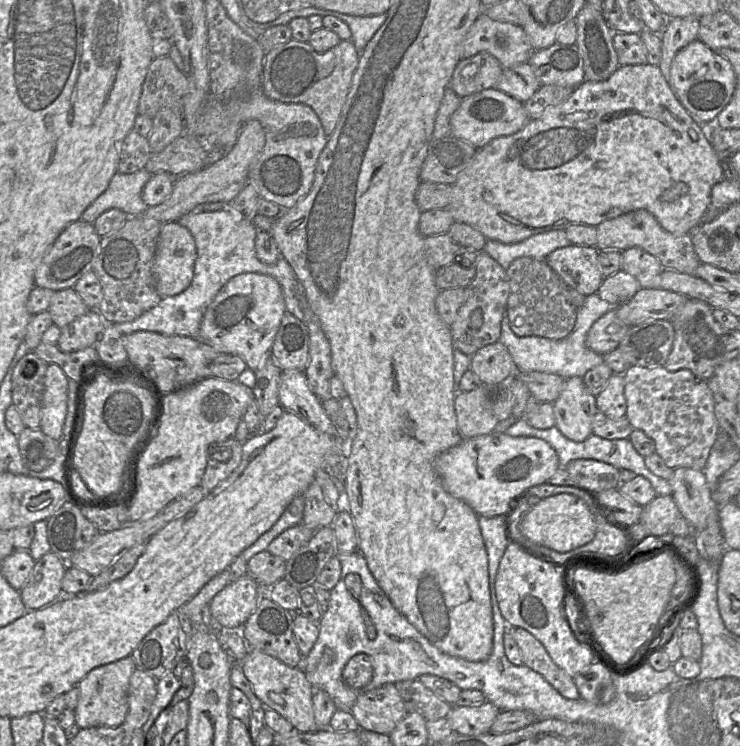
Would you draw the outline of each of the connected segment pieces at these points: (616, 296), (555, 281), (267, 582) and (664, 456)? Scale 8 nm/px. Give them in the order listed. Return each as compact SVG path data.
M623 270L603 279L597 293L612 307L629 301L640 289L637 280Z
M518 258L511 263L506 274L510 286L506 315L514 334L520 337L563 339L572 332L578 308L575 308L566 297L566 287L569 286L552 270L546 260Z
M267 550L257 553L248 561L248 574L260 588L271 588L284 578L285 571L286 561Z
M628 366L623 373L624 395L627 404L625 417L634 429L643 431L655 443L655 451L665 465L703 470L719 432L718 421L714 414L714 400L707 380L698 379L688 369L667 371L661 367Z

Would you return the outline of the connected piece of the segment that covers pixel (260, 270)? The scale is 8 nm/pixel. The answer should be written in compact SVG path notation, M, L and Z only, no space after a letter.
M209 202L199 205L194 211L183 215L177 222L186 227L195 239L197 257L192 282L182 293L162 297L158 305L135 320L114 323L114 327L122 335L149 331L166 336L198 338L204 314L220 290L234 276L249 272L275 278L282 288L286 310L304 321L301 288L291 265L284 257L271 265L259 260L255 249L258 229L251 221L242 217L240 213L235 213L227 208L226 203Z

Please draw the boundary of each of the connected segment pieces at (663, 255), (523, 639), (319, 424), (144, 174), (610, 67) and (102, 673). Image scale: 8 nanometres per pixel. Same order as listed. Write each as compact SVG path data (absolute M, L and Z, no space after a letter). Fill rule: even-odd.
M637 209L615 218L608 219L596 226L598 251L604 249L625 250L631 247L642 248L655 256L664 269L693 275L700 265L691 237L691 233L675 235L665 230L655 216L645 209Z
M513 625L508 627L508 632L511 633L520 649L523 664L542 675L564 698L579 699L580 694L574 678L552 660L543 644L522 627Z
M297 370L282 371L279 388L279 405L317 431L336 438L336 429L329 419L322 401L312 391L305 372Z
M145 169L134 173L115 173L107 187L82 213L83 221L94 223L103 212L117 208L128 216L142 216L148 205L142 199L142 190L152 173Z
M586 4L575 17L576 45L583 59L585 80L607 80L619 67L613 45L615 34L608 26L602 11Z
M131 655L118 661L92 669L79 683L79 698L74 710L75 724L79 729L92 727L118 727L128 713L128 686L137 669Z

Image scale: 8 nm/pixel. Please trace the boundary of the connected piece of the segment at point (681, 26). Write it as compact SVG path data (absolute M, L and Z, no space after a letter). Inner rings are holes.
M678 17L667 20L666 27L660 33L662 56L660 71L670 85L670 69L673 58L679 50L698 39L700 24L696 17Z

